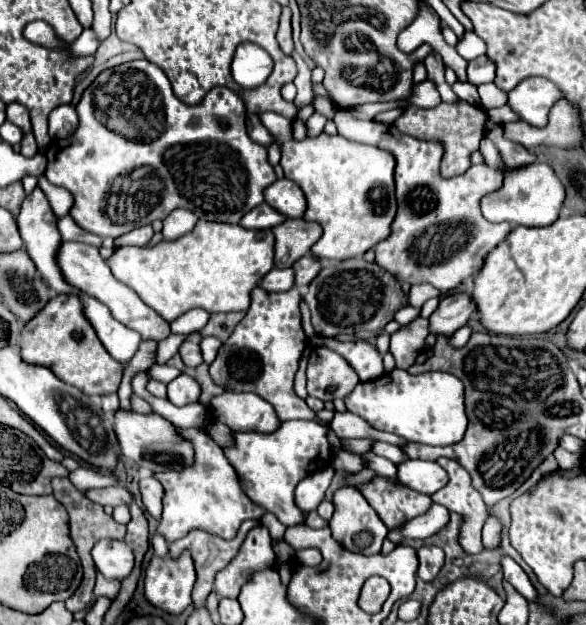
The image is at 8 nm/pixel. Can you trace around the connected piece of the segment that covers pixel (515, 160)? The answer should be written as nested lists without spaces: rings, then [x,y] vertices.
[[[489,120],[489,126],[487,126],[487,136],[493,140],[493,144],[501,150],[501,156],[503,156],[503,162],[507,166],[527,166],[535,160],[535,154],[531,154],[527,148],[523,148],[521,144],[515,144],[507,138],[503,138],[501,134],[501,128],[497,124],[493,124]]]

